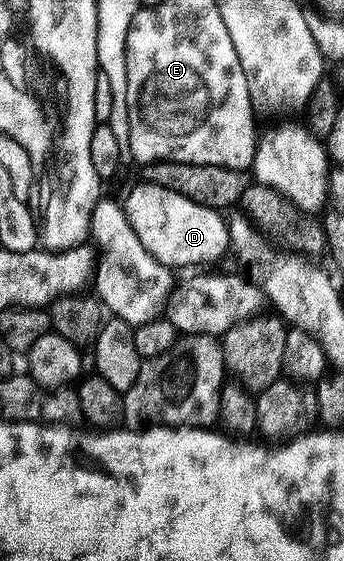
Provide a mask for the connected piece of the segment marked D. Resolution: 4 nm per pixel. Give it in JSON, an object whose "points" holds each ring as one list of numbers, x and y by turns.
{"points":[[137,182,137,185,129,192,129,197,123,200,123,207,125,210,125,217,131,222,131,226,135,230,135,234,139,238,139,242,143,242,145,249,157,259,162,266,168,266,170,269,173,268,189,268,192,264,209,264,212,260,217,260,226,251,230,251,229,243,229,226,226,217,222,215,218,209,208,208,207,206,199,206,195,202,191,202,191,198,183,198,183,194,175,194,175,190,167,190,163,186,155,186,154,184,146,184,144,182]]}

